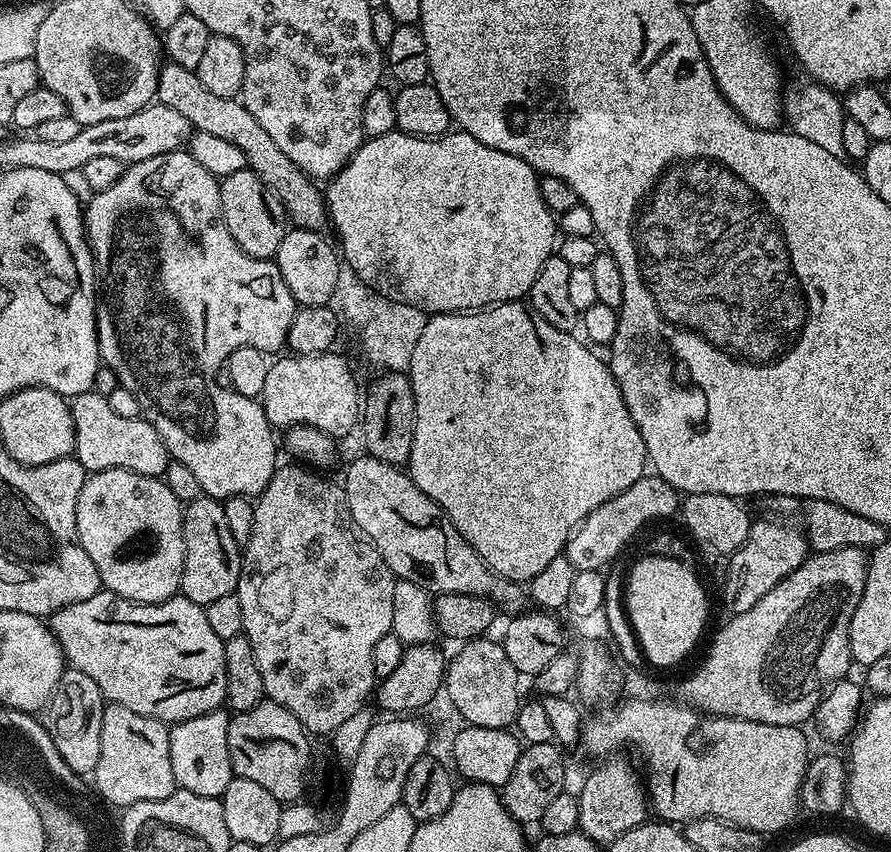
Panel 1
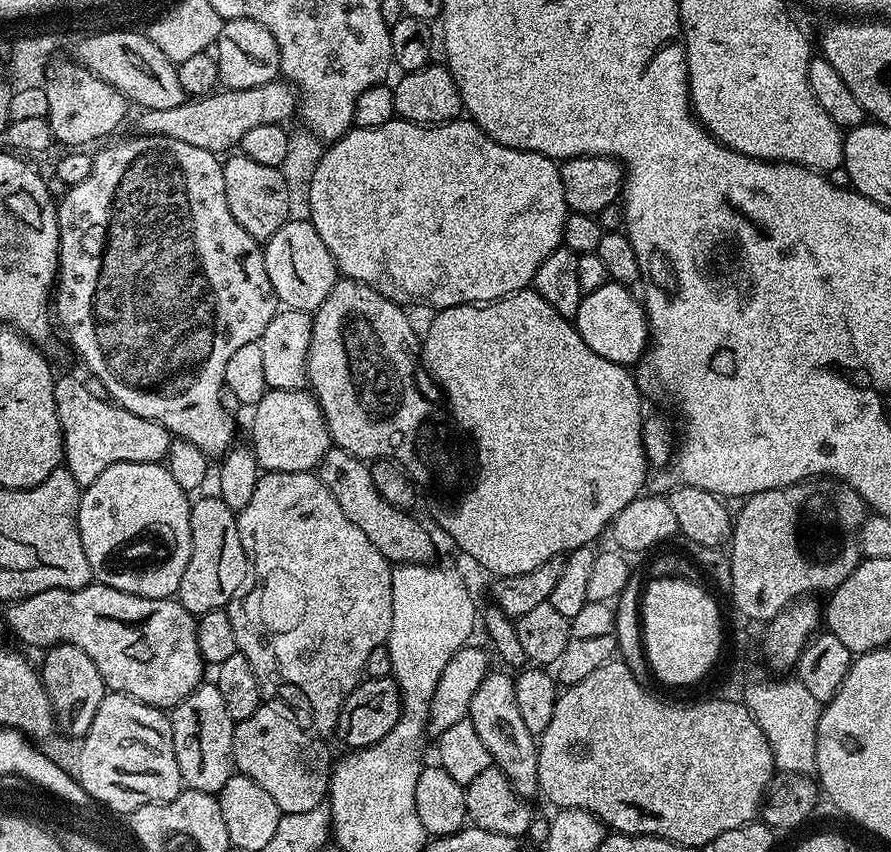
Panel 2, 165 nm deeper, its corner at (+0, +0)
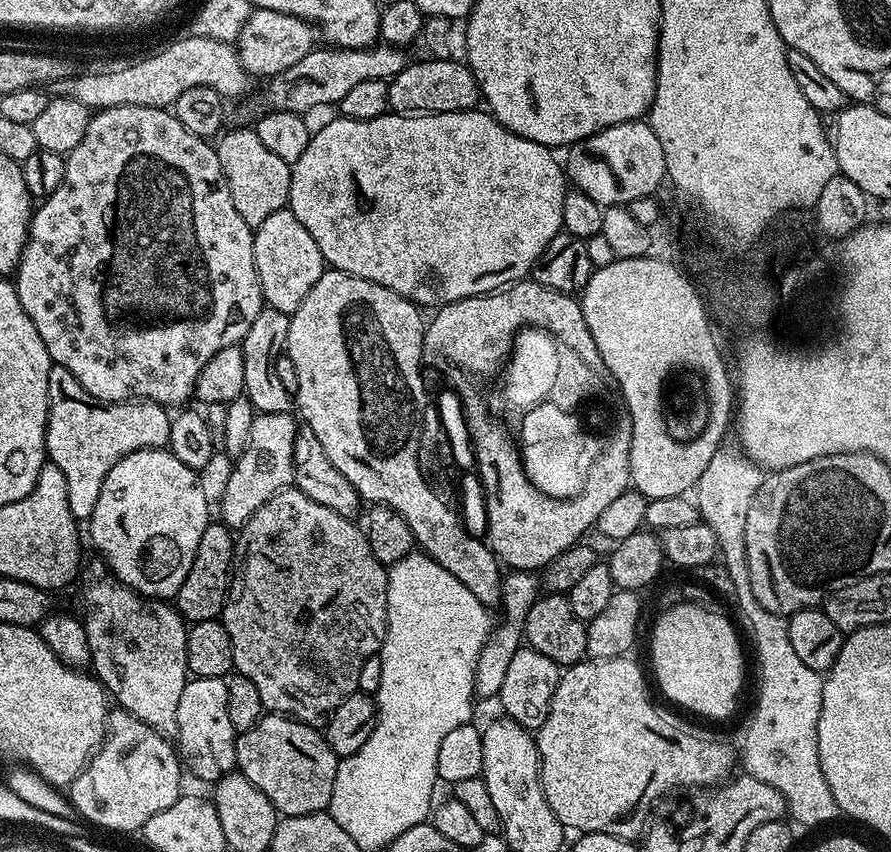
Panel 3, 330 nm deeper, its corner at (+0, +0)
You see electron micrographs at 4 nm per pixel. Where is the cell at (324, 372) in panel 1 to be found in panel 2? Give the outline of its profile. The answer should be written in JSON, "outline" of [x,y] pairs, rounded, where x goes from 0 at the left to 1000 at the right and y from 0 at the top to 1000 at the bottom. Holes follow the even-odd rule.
{"outline":[[[302,455],[283,488],[281,525],[296,554],[348,554],[358,550],[359,539],[374,525],[359,474],[349,459]]]}

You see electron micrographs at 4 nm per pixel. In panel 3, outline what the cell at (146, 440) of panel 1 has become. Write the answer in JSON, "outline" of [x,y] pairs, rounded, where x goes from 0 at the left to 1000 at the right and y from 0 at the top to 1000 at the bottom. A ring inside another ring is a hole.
{"outline":[[[64,427],[58,428],[56,439],[54,440],[54,504],[52,505],[52,535],[61,547],[65,547],[65,552],[70,552],[70,556],[74,561],[74,581],[79,583],[79,603],[83,603],[83,608],[88,613],[98,613],[105,603],[105,589],[110,589],[110,580],[114,575],[114,566],[119,566],[119,556],[123,556],[123,552],[132,542],[137,542],[137,538],[141,538],[146,533],[150,533],[160,526],[182,526],[185,525],[191,514],[191,500],[193,499],[193,488],[190,480],[183,474],[175,474],[172,469],[146,469],[138,474],[116,474],[98,460],[88,448],[88,444],[83,444],[83,439],[79,434],[74,434]]]}

